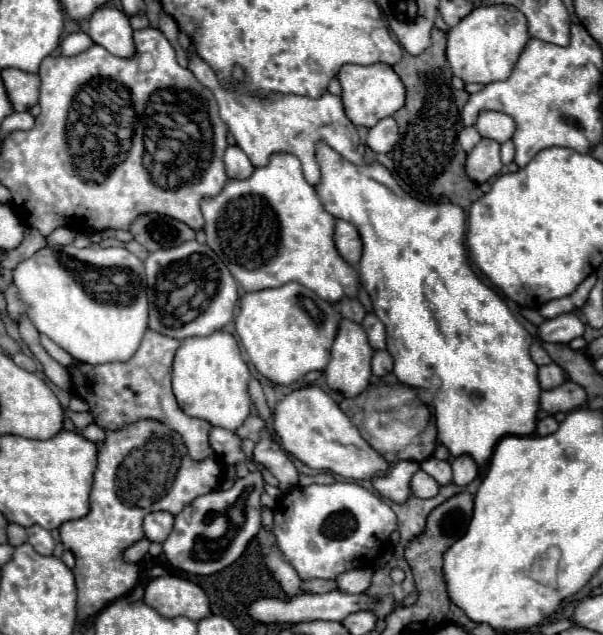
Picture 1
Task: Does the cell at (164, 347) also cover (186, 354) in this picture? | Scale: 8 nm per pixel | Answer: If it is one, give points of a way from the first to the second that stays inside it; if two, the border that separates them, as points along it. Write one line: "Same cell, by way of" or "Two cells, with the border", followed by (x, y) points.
Two cells, with the border (181, 340), (181, 346), (175, 353), (172, 366), (173, 393), (181, 409), (187, 415), (209, 421), (212, 426)

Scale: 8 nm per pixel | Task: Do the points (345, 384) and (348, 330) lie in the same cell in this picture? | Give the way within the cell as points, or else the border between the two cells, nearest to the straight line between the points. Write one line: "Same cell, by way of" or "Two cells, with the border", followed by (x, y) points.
Same cell, by way of (346, 382), (354, 344)

